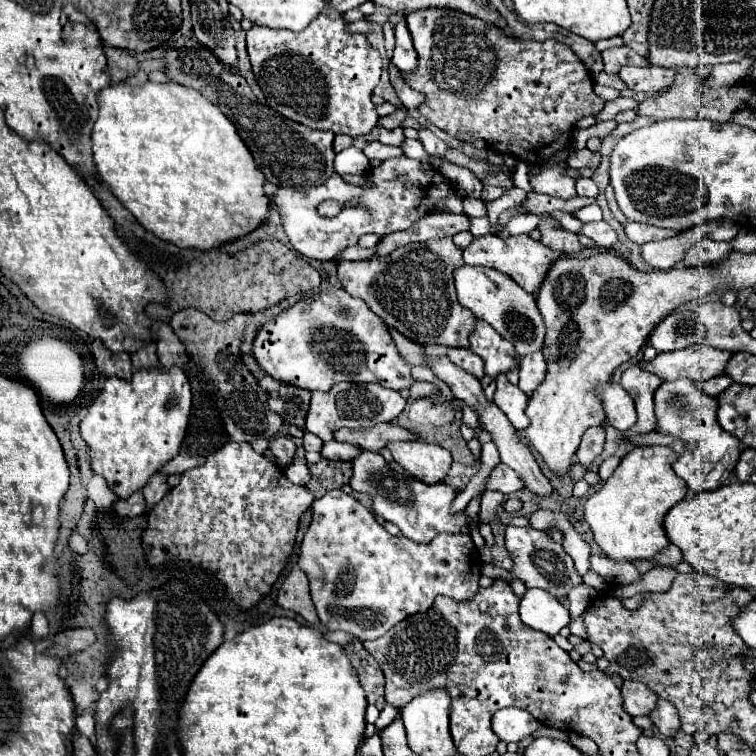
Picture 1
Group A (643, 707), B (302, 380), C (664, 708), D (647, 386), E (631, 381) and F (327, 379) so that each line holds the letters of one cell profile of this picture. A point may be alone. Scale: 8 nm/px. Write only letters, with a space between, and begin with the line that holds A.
A
B F
C
D E

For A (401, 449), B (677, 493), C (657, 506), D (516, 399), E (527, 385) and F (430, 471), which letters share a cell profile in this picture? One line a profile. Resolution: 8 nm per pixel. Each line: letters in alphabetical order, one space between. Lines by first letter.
A F
B C
D
E

